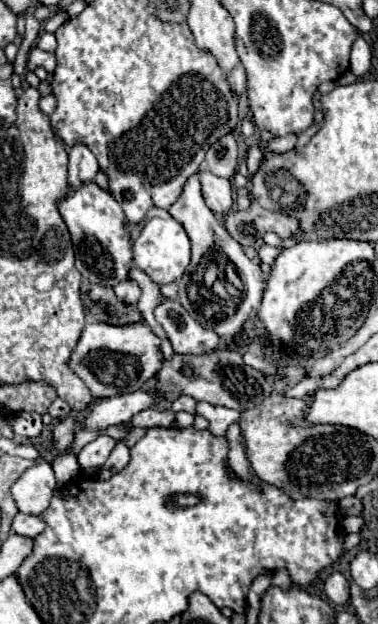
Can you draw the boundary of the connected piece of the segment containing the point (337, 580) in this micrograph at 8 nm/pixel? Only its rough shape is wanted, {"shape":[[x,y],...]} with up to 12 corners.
{"shape":[[341,573],[325,581],[325,595],[337,607],[349,603],[349,583]]}

